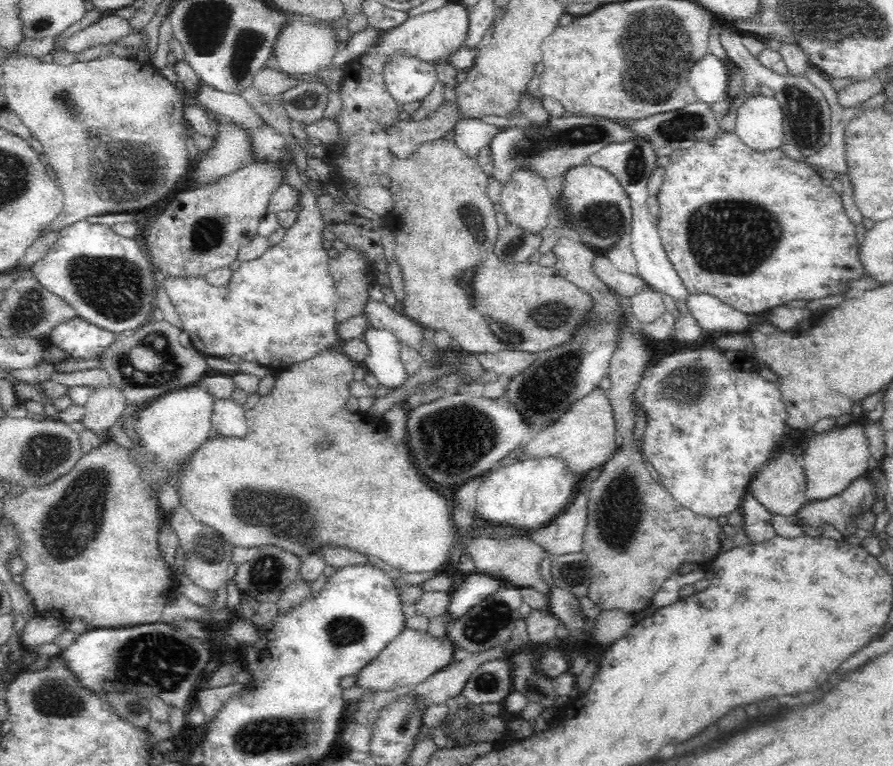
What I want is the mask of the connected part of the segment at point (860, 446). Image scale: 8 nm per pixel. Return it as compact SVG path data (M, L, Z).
M856 420L848 426L829 428L806 442L799 458L804 471L806 505L814 501L826 500L842 492L856 476L869 474L868 457L871 453L863 429L863 423Z

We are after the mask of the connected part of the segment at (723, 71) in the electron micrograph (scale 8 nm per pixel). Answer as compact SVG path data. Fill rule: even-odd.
M708 51L700 57L689 70L689 85L695 90L698 100L706 105L720 102L726 99L729 90L729 69L730 65L723 61L723 58Z

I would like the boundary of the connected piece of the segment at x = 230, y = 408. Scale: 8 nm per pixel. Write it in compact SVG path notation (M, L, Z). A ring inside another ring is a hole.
M216 398L210 418L217 433L243 438L247 432L247 417L241 404L231 398Z

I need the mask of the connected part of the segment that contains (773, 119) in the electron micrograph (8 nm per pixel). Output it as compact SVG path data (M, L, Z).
M758 93L738 108L735 131L752 148L770 150L783 144L783 120L784 110L777 97Z

